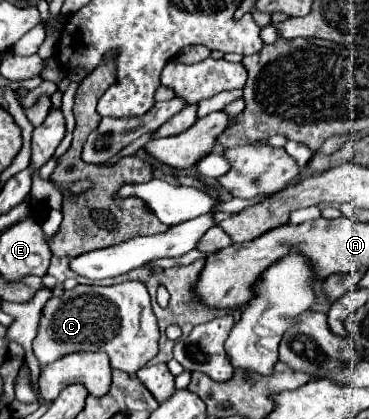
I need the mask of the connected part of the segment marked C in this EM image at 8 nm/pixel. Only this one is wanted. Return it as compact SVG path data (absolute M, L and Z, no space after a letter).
M125 281L111 287L77 285L75 289L65 291L63 297L51 299L39 321L33 351L41 367L71 351L105 351L113 369L135 375L135 371L157 355L157 343L159 327L145 285L139 281Z

